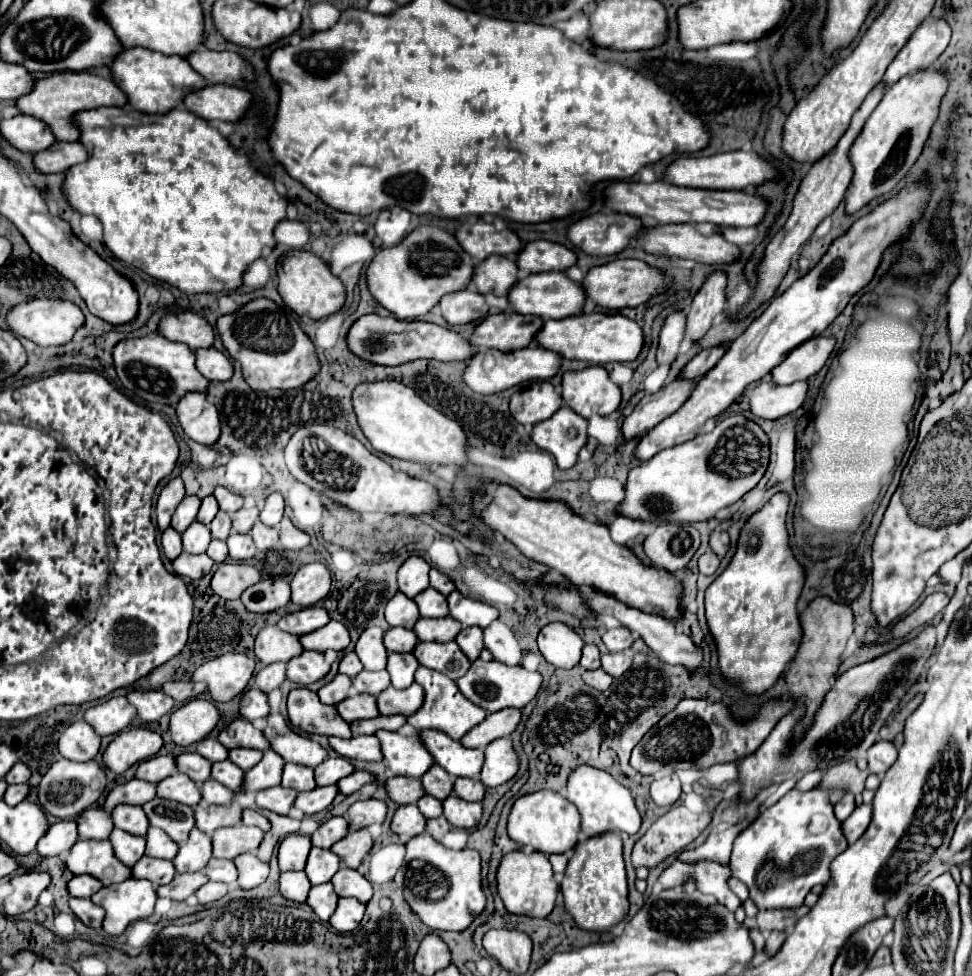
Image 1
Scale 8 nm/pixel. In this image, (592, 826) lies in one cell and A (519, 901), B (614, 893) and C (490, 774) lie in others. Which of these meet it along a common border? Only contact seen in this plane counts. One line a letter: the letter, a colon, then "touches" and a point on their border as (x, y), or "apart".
A: apart
B: touches (600, 835)
C: apart

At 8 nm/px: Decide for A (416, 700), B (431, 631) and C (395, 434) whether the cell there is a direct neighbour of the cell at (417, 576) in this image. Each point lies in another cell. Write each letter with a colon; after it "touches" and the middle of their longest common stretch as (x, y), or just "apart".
A: apart
B: apart
C: apart

